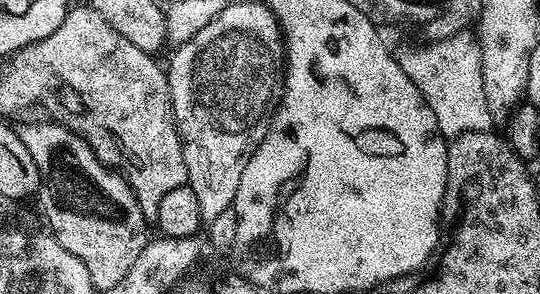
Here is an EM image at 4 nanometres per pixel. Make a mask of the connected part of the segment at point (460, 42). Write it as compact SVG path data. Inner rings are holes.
M459 34L447 40L429 43L415 52L400 56L404 74L412 78L416 90L422 92L428 110L436 114L436 126L442 135L453 138L469 132L489 132L495 127L494 116L490 113L491 97L484 94L484 74L482 73L482 49L473 35Z

